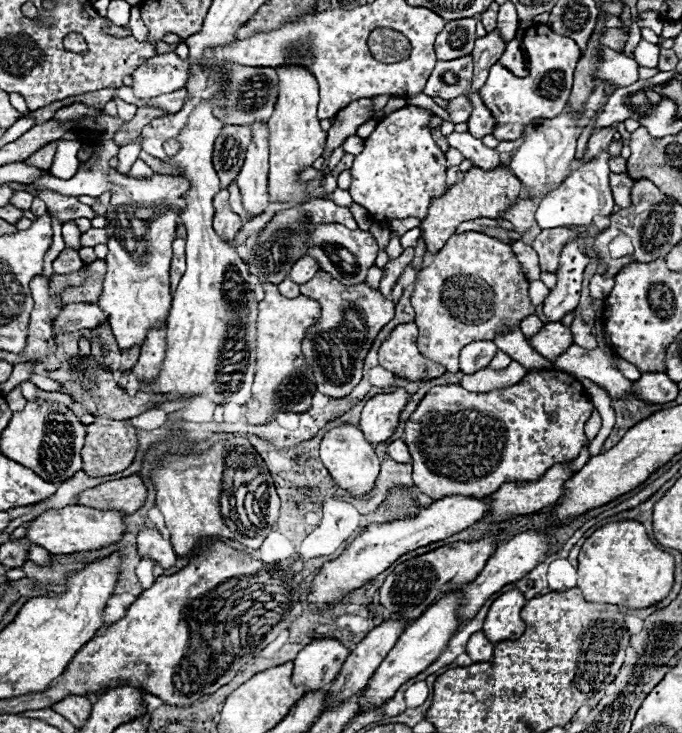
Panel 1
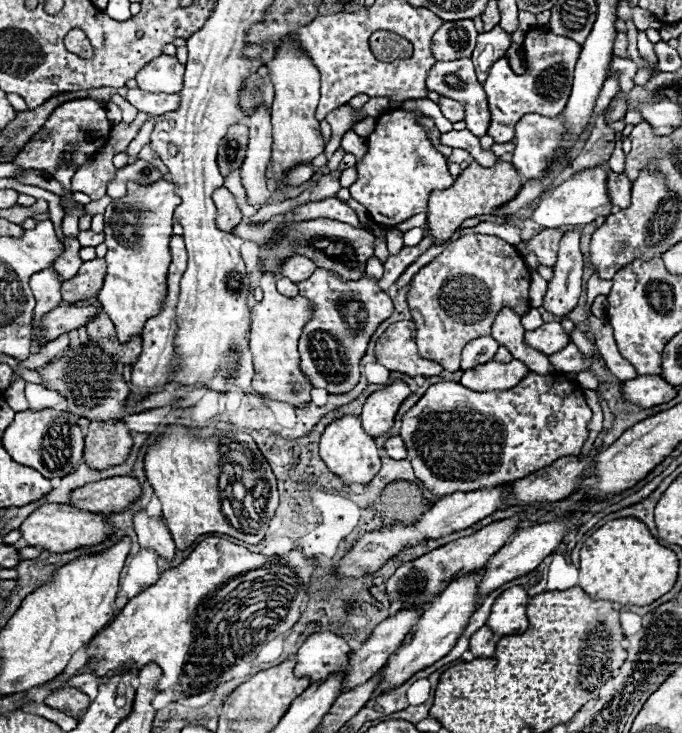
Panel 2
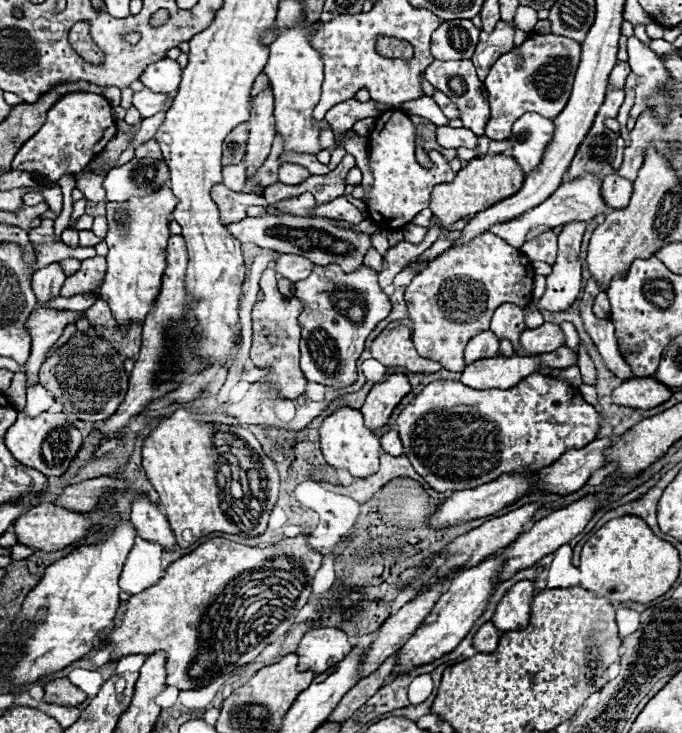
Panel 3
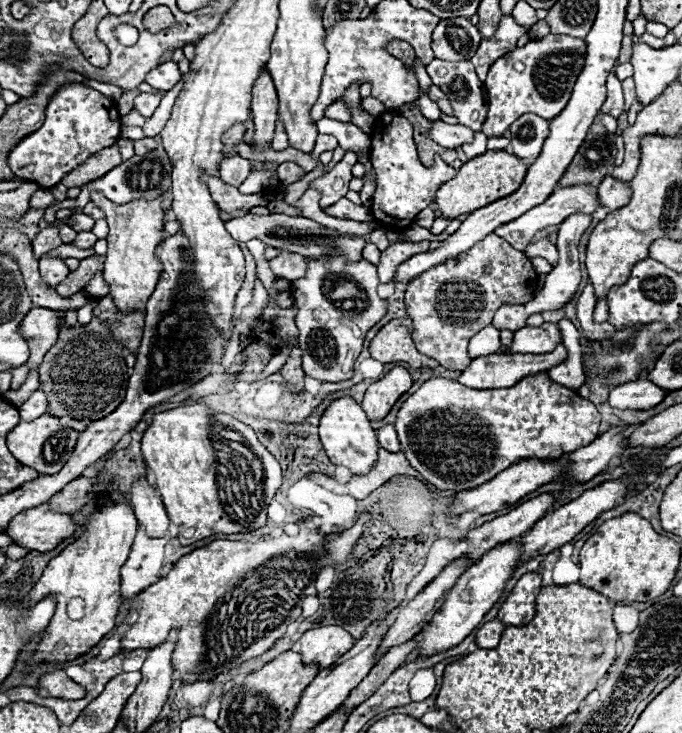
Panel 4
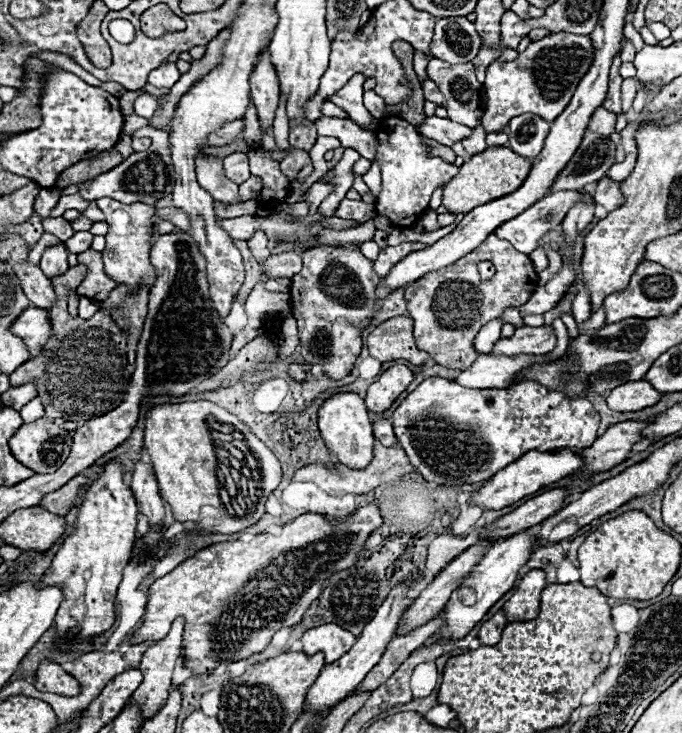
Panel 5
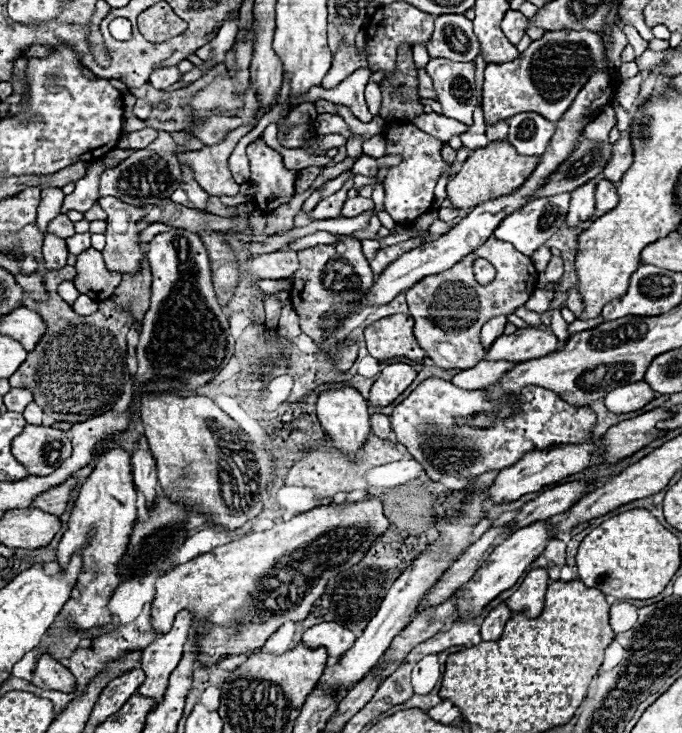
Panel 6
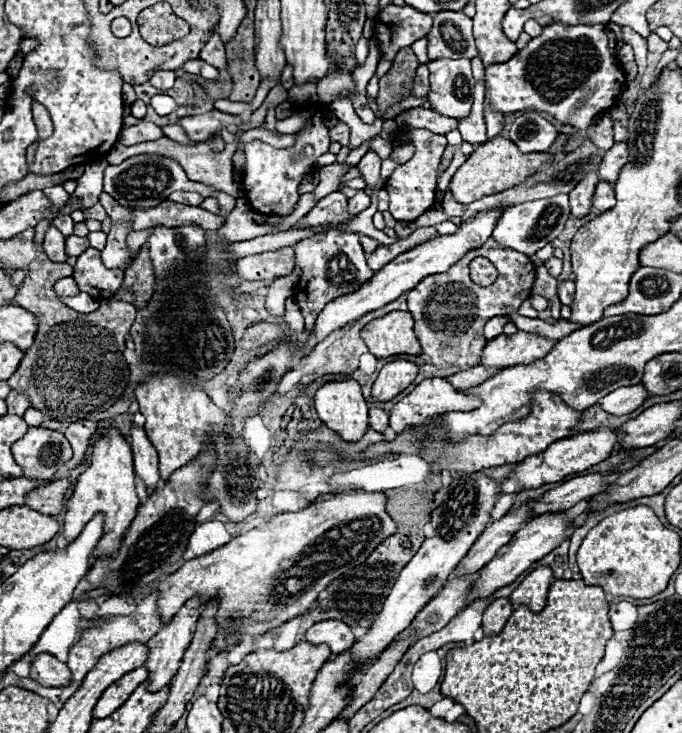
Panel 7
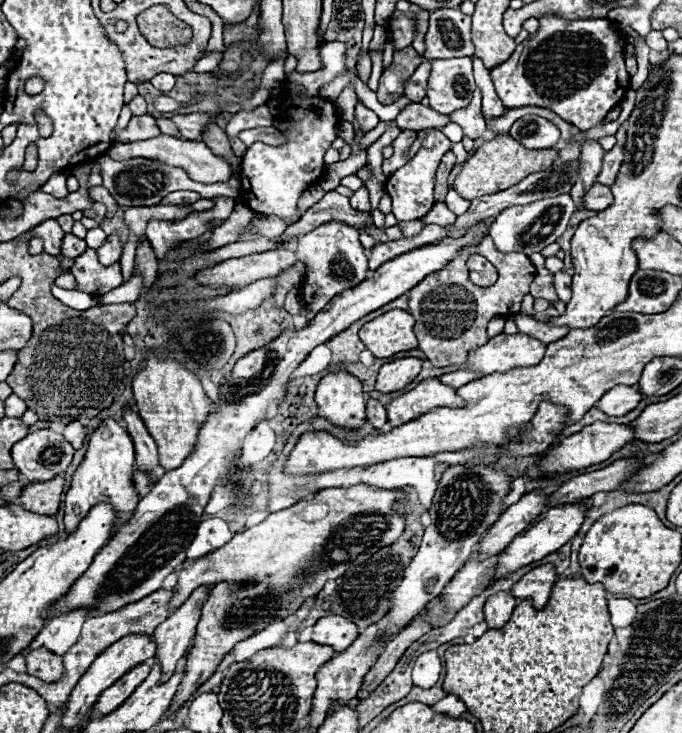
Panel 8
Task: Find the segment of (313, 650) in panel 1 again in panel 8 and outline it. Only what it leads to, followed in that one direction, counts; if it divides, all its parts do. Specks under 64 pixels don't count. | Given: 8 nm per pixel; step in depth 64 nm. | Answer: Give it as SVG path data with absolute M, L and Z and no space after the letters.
M342 616L320 618L312 630L312 642L332 646L334 652L346 650L358 638L358 628Z

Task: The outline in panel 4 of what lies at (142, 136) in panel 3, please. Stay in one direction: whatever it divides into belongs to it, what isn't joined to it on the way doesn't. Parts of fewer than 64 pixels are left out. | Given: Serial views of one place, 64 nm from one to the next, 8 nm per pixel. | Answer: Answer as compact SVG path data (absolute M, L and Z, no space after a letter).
M178 82L178 84L176 84L176 88L172 88L170 92L164 92L160 106L156 108L156 112L154 112L154 114L146 120L146 124L142 126L142 128L144 128L144 136L154 138L154 136L158 136L158 134L160 134L160 130L164 128L164 124L166 124L166 122L168 122L168 118L170 118L172 104L174 104L174 100L176 100L176 96L178 96L180 88L182 88L182 82Z

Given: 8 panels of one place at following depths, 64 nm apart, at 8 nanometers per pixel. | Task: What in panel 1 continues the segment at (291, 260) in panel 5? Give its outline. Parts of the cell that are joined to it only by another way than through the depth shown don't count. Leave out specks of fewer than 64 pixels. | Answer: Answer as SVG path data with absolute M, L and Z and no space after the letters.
M306 256L306 258L300 258L292 270L290 270L290 278L296 282L296 284L306 284L306 280L310 280L316 272L318 272L318 262L312 258L312 256Z

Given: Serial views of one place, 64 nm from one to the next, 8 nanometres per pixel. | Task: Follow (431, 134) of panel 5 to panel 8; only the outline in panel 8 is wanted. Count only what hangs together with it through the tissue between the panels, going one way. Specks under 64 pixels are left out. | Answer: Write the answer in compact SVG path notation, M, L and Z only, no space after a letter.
M408 104L408 106L398 114L396 122L398 122L398 128L400 128L400 130L416 130L416 132L420 132L420 130L424 130L424 128L440 130L440 128L444 128L446 124L450 124L450 118L434 112L434 110L428 108L428 106Z

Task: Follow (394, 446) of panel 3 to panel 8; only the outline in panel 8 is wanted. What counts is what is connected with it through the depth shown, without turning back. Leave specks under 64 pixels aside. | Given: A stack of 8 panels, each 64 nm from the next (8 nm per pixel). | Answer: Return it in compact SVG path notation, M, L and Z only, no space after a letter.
M368 400L366 406L368 406L368 408L366 408L366 416L368 416L370 424L372 424L374 428L382 428L382 426L386 424L386 420L388 420L386 408L384 408L380 402L376 402L376 400Z

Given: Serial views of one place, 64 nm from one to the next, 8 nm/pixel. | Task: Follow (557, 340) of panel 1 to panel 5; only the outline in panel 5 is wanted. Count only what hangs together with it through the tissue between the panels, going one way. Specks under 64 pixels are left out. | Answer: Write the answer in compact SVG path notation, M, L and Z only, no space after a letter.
M552 326L516 328L512 338L502 338L496 342L494 356L518 356L518 354L548 354L556 346L556 334Z

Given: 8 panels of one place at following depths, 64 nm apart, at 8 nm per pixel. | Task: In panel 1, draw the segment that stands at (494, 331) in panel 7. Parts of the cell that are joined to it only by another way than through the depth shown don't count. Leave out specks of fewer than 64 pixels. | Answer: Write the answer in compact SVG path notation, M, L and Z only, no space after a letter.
M490 340L472 342L464 346L460 352L460 370L466 374L466 372L476 372L478 368L486 368L496 352L498 348Z

